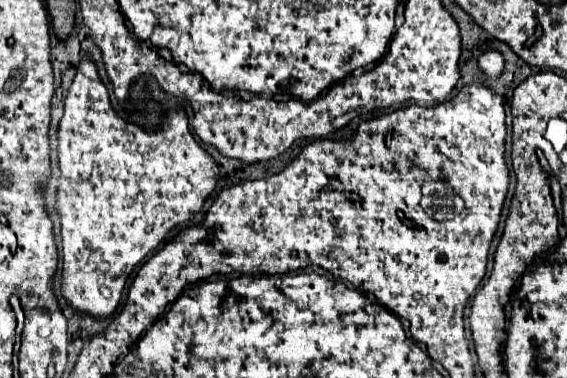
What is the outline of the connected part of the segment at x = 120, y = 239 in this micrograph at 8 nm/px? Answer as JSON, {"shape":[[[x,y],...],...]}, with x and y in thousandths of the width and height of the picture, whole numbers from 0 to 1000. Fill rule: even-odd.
{"shape":[[[155,153],[138,175],[134,206],[116,254],[113,312],[102,339],[102,413],[109,450],[102,566],[109,587],[113,788],[155,836],[187,841],[212,804],[226,725],[233,725],[261,672],[279,661],[300,608],[314,593],[328,593],[356,556],[360,529],[381,492],[384,439],[335,354],[332,312],[321,291],[296,296],[289,333],[279,349],[257,349],[233,333],[233,323],[219,323],[198,291],[190,238]]]}

